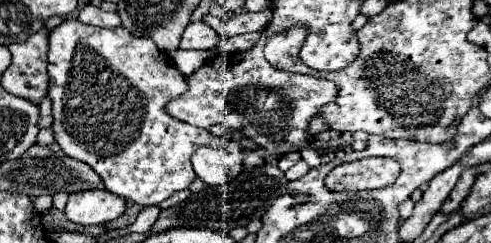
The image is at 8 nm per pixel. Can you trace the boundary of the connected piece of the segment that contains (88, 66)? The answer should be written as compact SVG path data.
M67 19L61 25L57 25L51 31L51 35L49 35L49 97L53 101L53 129L55 129L55 141L57 141L57 145L61 147L61 151L67 157L73 157L77 161L83 161L83 163L91 165L97 171L97 175L103 179L105 187L111 193L121 195L121 197L129 199L131 203L141 205L143 209L145 207L151 207L151 205L159 205L161 201L165 201L167 197L171 197L175 191L181 191L181 189L187 189L189 187L189 183L195 179L195 171L191 167L191 155L193 155L193 151L197 147L201 147L201 145L223 147L227 143L227 139L223 139L223 137L213 137L209 131L199 129L199 127L193 127L193 125L187 125L187 123L183 123L179 119L173 119L171 115L165 113L165 109L163 109L165 103L171 97L177 97L177 95L185 93L185 89L187 89L185 77L171 65L169 57L163 51L159 51L151 39L133 37L123 27L107 29L107 27L95 27L95 25L81 23L79 19Z

